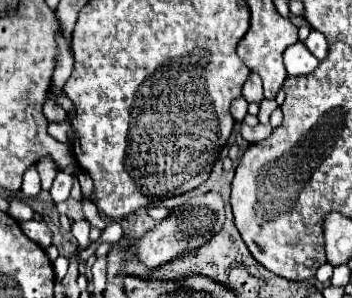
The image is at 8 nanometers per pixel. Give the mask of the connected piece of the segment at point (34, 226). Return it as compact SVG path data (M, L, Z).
M32 219L20 226L24 234L43 249L47 249L52 244L52 232L44 221Z

